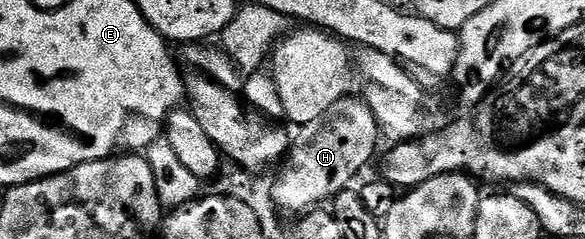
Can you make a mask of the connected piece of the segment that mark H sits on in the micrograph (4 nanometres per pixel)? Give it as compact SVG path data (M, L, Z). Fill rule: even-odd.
M349 94L330 106L317 120L303 125L297 136L293 135L286 159L279 165L272 200L284 212L303 214L313 211L325 200L331 201L368 163L376 152L378 129L372 107L367 99L355 100Z

